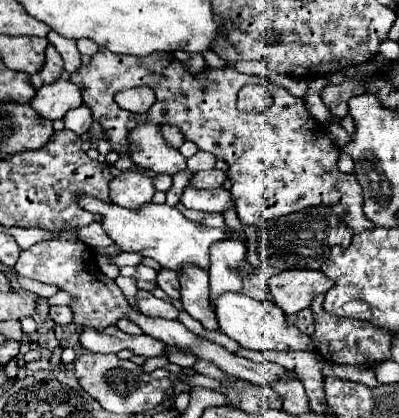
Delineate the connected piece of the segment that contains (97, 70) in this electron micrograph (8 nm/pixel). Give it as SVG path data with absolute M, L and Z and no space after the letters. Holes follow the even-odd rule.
M99 47L89 65L71 73L71 83L81 89L85 107L89 107L93 119L103 125L105 139L119 155L127 155L129 129L147 121L155 125L175 125L185 139L193 141L201 151L209 151L231 163L231 195L243 225L261 225L307 207L333 207L353 235L373 229L373 223L369 223L363 213L363 191L357 177L337 169L339 147L335 143L319 143L321 125L309 115L303 99L289 95L259 75L243 75L227 65L225 69L207 69L193 77L167 53L137 59L133 55L113 55L107 47ZM243 83L263 85L273 95L273 105L263 113L237 111L235 101ZM143 85L151 87L157 97L147 113L131 113L113 101L117 91Z

